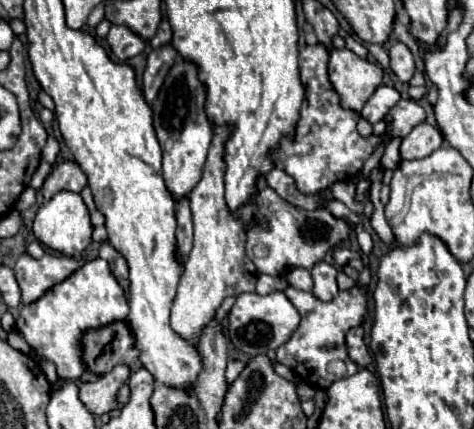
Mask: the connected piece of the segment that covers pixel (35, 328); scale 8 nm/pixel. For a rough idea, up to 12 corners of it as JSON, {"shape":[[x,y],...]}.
{"shape":[[95,258],[25,304],[17,330],[59,378],[85,372],[81,338],[125,320]]}

